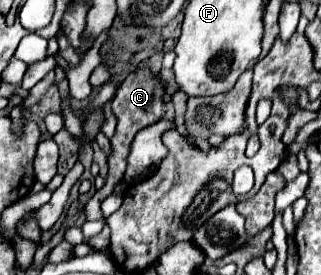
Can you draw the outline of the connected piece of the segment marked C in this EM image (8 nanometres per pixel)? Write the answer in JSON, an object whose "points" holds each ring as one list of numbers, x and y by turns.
{"points":[[143,67,135,69,133,73,129,73,129,75,127,75,127,79,119,85,119,89,117,89,117,93,115,93,115,97,113,97,113,101,111,101,113,115,117,115,119,123,117,123,117,133,115,133,115,137,111,139,113,153,111,153,111,157,109,157,109,175,107,175,105,185,103,185,103,187,101,187,93,197,91,197,84,208,87,219,103,220,103,230,99,235,96,235,93,239,87,242,84,240,81,227,72,227,65,233,64,237,64,239,71,245,75,246,79,243,87,243,96,249,102,249,109,246,110,228,106,223,106,219,102,215,100,208,101,203,107,195,111,195,113,185,115,185,119,179,123,179,123,173,125,173,125,167,127,167,125,157,127,157,127,153,129,153,129,145,131,145,131,141,133,141,135,133,137,133,137,131,141,131,143,127,149,127,149,125,157,123,157,121,161,119,161,115,163,115,163,111,165,111,165,107,163,107,163,97,161,97,161,95,163,95,163,83,161,83,155,75,151,75,151,71,149,71,149,69,143,69]]}

